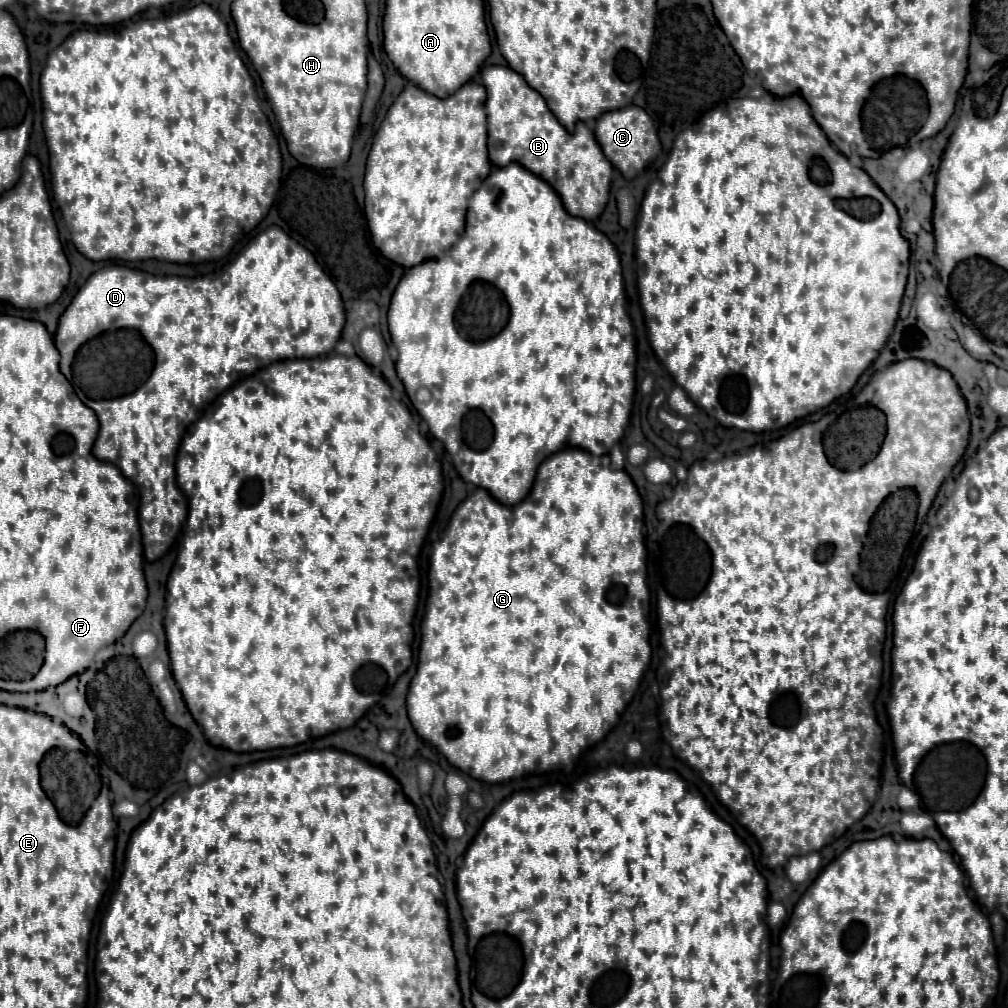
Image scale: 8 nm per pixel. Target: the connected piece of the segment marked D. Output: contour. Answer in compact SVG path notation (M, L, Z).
M272 226L266 228L262 234L258 234L248 246L239 253L235 260L224 266L219 272L208 276L152 276L148 272L140 272L128 266L106 266L92 274L88 282L78 290L72 304L66 308L58 322L56 330L56 346L60 350L60 370L62 374L72 382L76 388L80 400L90 406L98 420L100 420L100 432L94 442L94 456L98 460L110 462L122 470L122 474L138 486L140 490L140 528L142 528L142 542L144 542L144 556L146 560L160 558L174 542L176 534L182 528L182 522L188 516L188 498L176 484L176 452L182 440L182 434L190 422L196 422L204 408L224 390L234 386L238 380L254 374L258 370L258 360L264 362L278 362L278 360L290 360L290 358L316 358L322 354L328 354L334 350L336 342L342 336L342 328L346 322L344 306L338 288L328 278L328 274L322 270L322 266L316 262L314 254L306 250L302 244L298 244L292 236L288 236L282 228Z

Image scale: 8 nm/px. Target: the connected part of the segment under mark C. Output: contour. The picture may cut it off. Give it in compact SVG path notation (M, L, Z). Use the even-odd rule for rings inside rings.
M626 106L626 108L620 108L620 110L604 112L596 120L594 134L596 134L596 140L600 142L606 158L626 178L634 178L662 150L660 138L658 138L658 130L654 126L654 120L638 106Z

